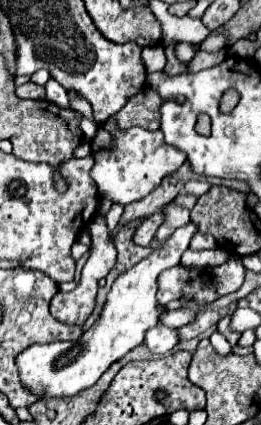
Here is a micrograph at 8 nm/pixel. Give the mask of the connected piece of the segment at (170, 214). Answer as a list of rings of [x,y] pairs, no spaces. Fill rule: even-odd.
[[[167,204],[165,206],[165,222],[161,224],[161,228],[157,230],[157,242],[165,242],[177,228],[189,224],[189,210],[175,206],[175,204]]]

